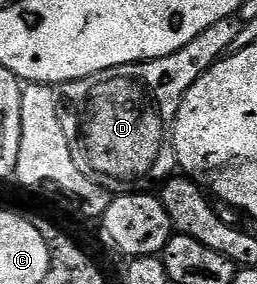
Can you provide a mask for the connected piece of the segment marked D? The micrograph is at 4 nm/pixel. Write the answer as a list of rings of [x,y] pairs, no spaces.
[[[232,19],[215,22],[215,26],[207,26],[207,30],[187,42],[187,46],[175,50],[175,54],[139,64],[115,66],[82,80],[71,80],[60,85],[63,134],[67,134],[67,146],[71,146],[75,166],[79,166],[79,170],[83,170],[91,182],[101,188],[108,188],[113,194],[149,190],[152,189],[149,188],[152,184],[157,186],[168,180],[178,167],[177,155],[173,149],[173,123],[179,114],[179,106],[191,85],[199,82],[201,75],[233,48],[235,34],[239,34],[240,29],[241,24]]]

